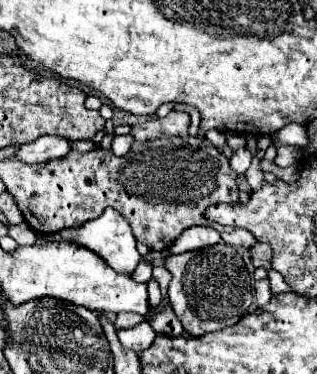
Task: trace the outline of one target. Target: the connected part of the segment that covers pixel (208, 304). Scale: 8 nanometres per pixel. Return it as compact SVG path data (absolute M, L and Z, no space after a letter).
M227 243L209 245L201 251L169 255L165 267L173 273L169 283L171 307L191 337L201 337L205 333L235 325L253 301L253 277L249 275L237 249Z

